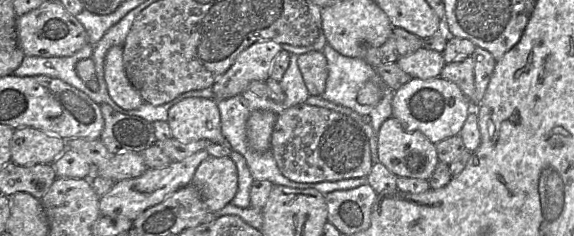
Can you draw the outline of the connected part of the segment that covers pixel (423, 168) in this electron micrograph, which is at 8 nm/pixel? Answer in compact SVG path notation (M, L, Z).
M393 116L379 129L377 150L379 162L397 177L428 180L439 162L435 144L419 131L407 131Z

